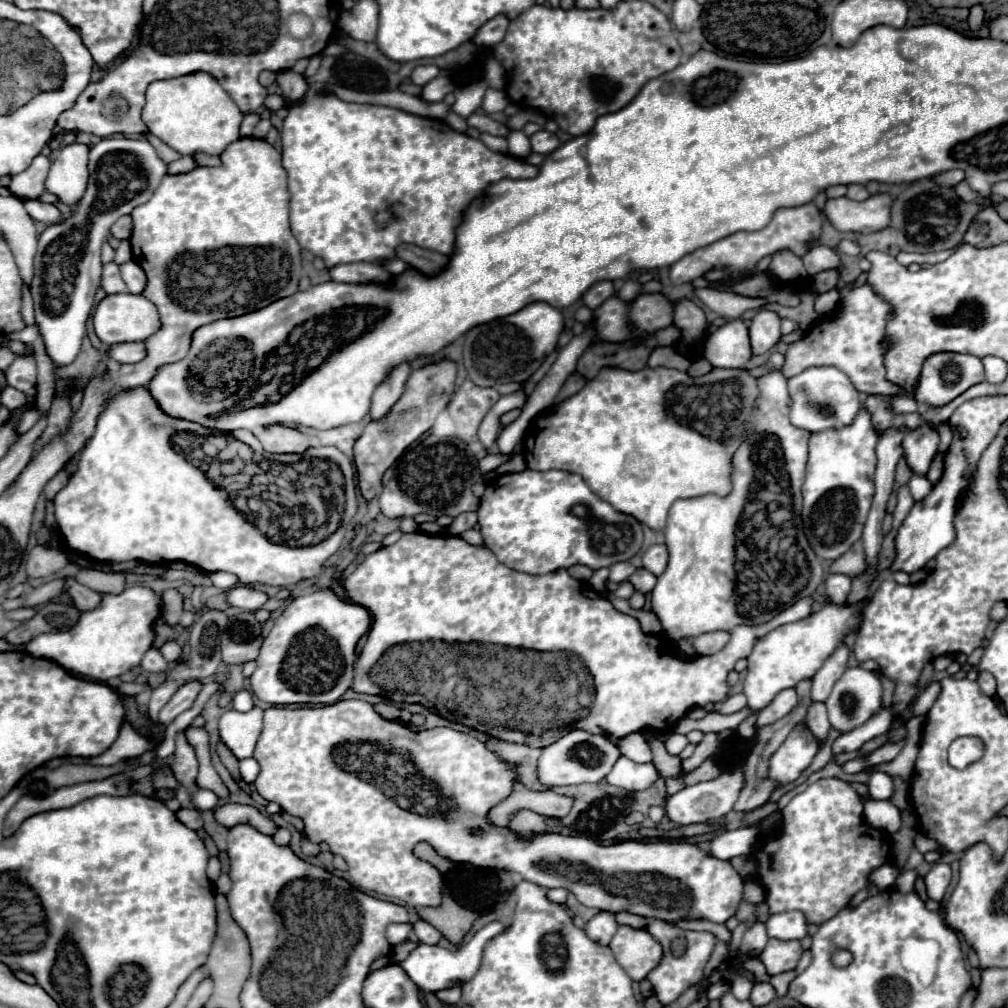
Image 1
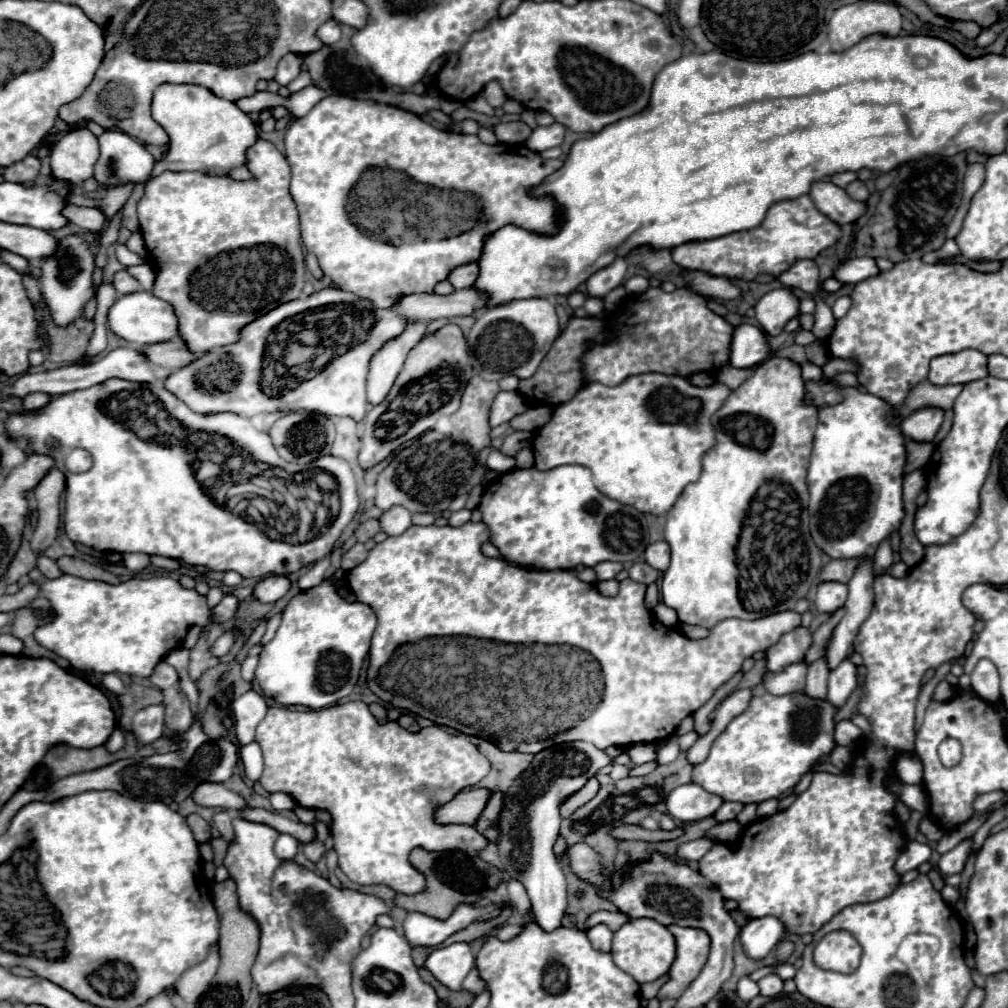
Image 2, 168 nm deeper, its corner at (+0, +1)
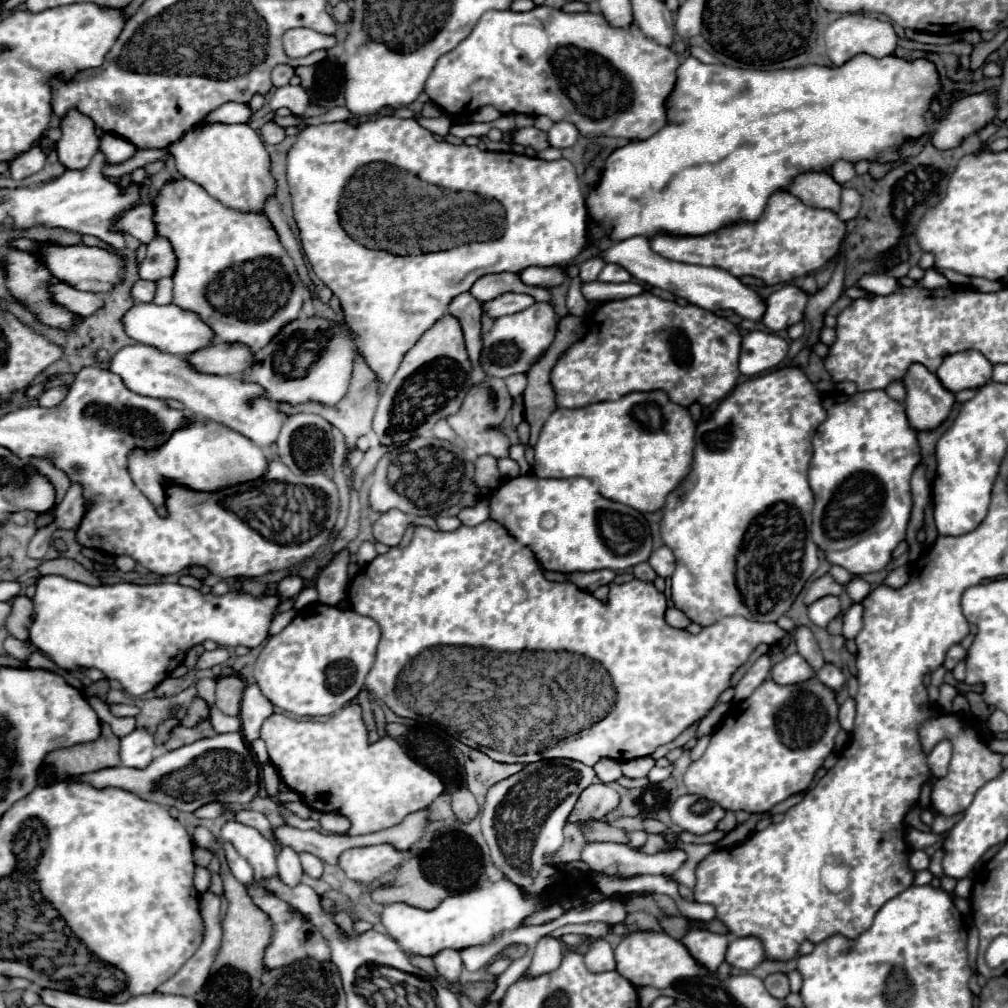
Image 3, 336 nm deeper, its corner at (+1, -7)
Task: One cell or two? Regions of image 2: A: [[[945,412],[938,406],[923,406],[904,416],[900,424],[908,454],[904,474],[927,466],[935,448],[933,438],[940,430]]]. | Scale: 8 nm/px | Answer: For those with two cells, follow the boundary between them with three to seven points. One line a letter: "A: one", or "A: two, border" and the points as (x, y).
A: two, border (906, 439), (912, 438), (914, 440), (932, 442)

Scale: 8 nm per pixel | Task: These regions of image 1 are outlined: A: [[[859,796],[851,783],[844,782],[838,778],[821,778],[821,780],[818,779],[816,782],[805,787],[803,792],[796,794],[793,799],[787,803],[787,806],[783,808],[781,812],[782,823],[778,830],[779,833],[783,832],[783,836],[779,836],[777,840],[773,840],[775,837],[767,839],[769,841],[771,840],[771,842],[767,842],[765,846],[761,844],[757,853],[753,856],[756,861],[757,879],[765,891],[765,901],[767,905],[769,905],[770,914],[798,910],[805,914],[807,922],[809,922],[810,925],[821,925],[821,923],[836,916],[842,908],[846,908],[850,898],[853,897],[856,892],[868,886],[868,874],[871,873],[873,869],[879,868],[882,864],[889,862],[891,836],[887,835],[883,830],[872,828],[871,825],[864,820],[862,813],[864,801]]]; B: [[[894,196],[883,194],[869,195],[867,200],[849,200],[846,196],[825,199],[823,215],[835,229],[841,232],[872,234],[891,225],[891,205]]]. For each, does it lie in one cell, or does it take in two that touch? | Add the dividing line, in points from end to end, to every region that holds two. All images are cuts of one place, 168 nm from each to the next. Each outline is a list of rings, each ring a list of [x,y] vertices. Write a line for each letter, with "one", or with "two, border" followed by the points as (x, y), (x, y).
A: one
B: one

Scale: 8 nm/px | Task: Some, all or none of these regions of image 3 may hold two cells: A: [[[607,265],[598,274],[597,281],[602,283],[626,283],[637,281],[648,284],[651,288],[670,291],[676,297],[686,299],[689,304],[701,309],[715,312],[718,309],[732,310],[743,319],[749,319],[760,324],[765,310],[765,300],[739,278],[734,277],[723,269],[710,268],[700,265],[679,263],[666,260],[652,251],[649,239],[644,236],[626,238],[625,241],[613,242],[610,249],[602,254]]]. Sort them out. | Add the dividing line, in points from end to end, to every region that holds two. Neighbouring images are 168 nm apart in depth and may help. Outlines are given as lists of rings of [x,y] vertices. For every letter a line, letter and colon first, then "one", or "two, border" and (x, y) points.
A: two, border (607, 264), (619, 264), (632, 280)

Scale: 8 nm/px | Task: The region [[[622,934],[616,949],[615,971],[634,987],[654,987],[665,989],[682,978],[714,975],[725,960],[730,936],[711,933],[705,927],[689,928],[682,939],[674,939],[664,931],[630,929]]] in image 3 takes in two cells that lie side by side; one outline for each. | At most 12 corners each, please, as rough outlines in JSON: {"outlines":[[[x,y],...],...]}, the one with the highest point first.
{"outlines":[[[705,927],[679,939],[690,956],[714,975],[725,960],[730,936]],[[630,929],[613,950],[634,987],[707,975],[680,940]]]}

